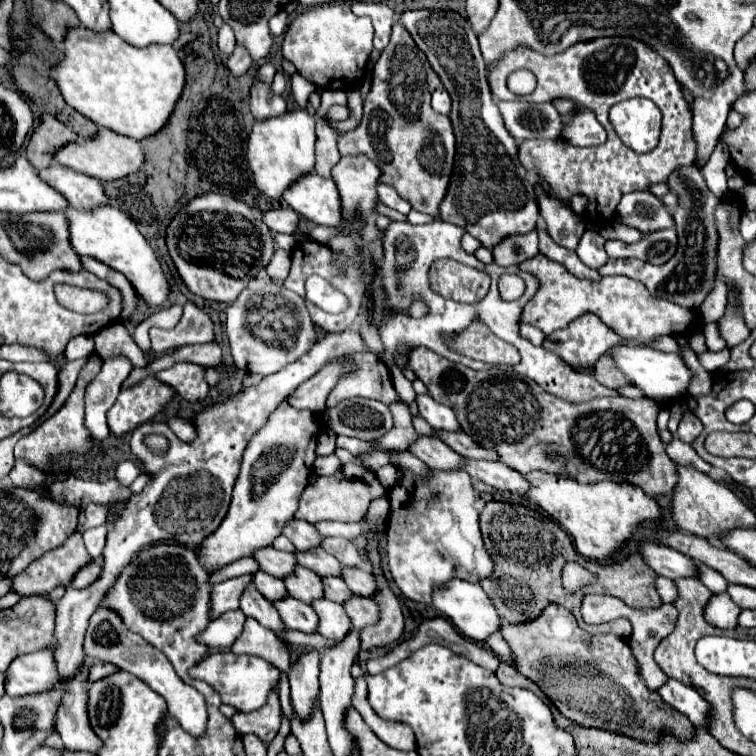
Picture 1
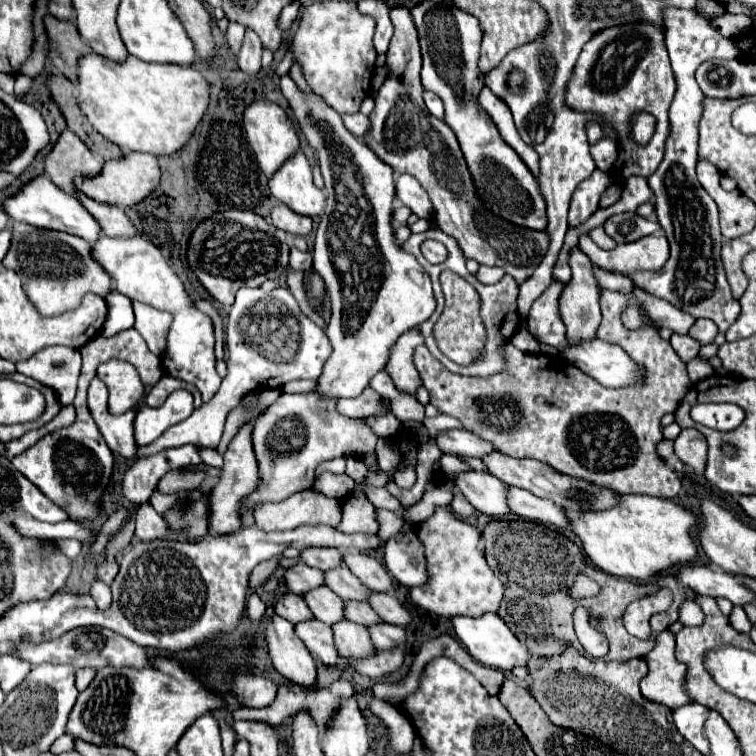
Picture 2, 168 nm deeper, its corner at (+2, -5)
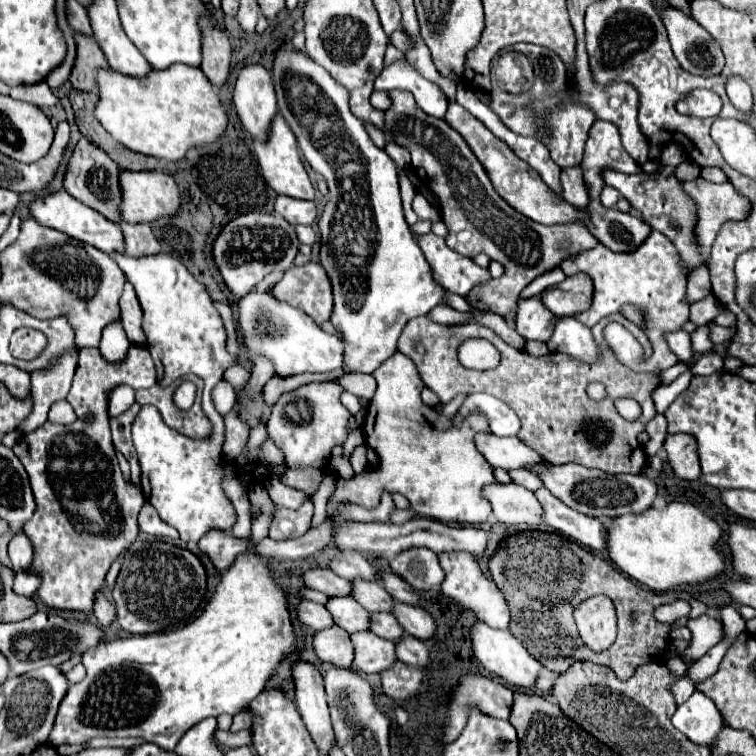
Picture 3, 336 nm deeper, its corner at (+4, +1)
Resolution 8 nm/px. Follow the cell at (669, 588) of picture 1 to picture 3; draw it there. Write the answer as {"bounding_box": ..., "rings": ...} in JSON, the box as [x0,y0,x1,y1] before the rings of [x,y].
{"bounding_box":[679,615,722,665],"rings":[[[699,615],[697,619],[689,619],[687,627],[692,633],[690,646],[679,657],[690,665],[697,661],[722,639],[722,621],[715,615]]]}

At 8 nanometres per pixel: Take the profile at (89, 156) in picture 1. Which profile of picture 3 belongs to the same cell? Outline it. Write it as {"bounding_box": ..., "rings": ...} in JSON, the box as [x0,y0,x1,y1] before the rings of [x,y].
{"bounding_box":[119,171,179,223],"rings":[[[121,171],[119,173],[121,185],[121,205],[119,213],[123,221],[129,223],[151,223],[159,217],[175,215],[179,211],[179,189],[171,175],[163,171]]]}

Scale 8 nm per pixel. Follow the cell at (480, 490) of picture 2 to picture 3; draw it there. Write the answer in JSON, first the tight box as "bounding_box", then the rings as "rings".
{"bounding_box":[483,483,541,529],"rings":[[[489,483],[483,487],[483,497],[491,503],[493,517],[507,525],[525,525],[537,529],[541,523],[541,507],[533,491],[515,483]]]}

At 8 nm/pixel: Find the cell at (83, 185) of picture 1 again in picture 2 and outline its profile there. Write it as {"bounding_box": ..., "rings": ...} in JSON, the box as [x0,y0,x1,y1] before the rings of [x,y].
{"bounding_box":[79,193,137,237],"rings":[[[83,193],[79,195],[79,201],[99,221],[103,235],[107,235],[107,237],[135,237],[137,235],[137,229],[133,227],[129,217],[119,207],[101,205],[101,203],[85,197]]]}

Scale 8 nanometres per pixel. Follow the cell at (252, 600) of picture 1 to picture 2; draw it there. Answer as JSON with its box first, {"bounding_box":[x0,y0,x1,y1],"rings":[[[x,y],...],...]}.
{"bounding_box":[265,617,317,689],"rings":[[[271,617],[265,631],[269,653],[273,659],[275,669],[289,681],[303,689],[315,689],[317,685],[317,665],[295,635],[293,623],[285,621],[283,617]]]}

